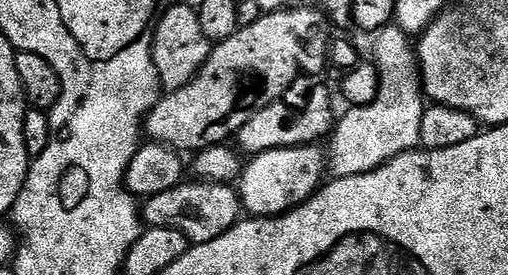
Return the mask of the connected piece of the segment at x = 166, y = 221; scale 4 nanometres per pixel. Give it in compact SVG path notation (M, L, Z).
M183 180L159 196L151 196L143 202L143 222L146 227L171 228L183 232L183 236L194 246L219 240L243 218L240 193L228 182Z

